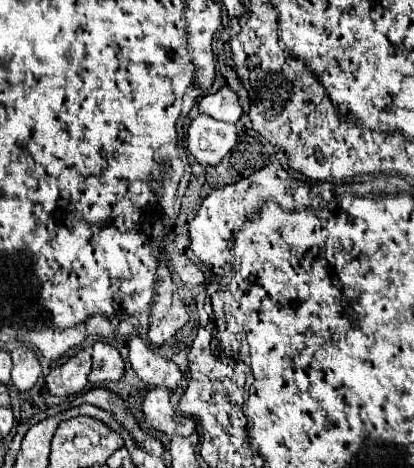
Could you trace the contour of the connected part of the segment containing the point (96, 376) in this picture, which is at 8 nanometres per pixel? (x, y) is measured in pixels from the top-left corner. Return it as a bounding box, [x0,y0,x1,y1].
[89,341,123,385]

